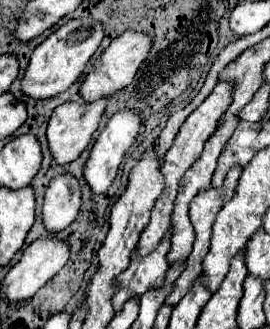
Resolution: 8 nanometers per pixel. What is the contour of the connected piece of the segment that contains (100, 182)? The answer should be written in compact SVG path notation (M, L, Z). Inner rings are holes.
M119 111L109 119L83 167L83 177L93 195L109 189L117 175L119 163L125 151L135 143L141 125L141 117L135 111Z

